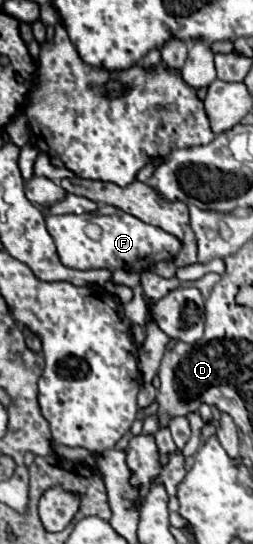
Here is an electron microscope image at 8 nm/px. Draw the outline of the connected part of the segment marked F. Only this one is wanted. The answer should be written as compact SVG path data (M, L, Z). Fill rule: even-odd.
M105 206L105 214L65 214L65 216L47 216L47 230L57 246L57 256L61 260L63 266L67 268L75 268L75 270L117 270L117 268L125 268L125 270L133 270L133 272L143 272L143 270L153 270L157 262L161 260L173 260L177 256L177 252L183 248L183 242L157 228L151 224L141 222L139 218L113 208L113 206ZM89 224L95 224L101 228L99 238L91 238L87 236L85 228Z

